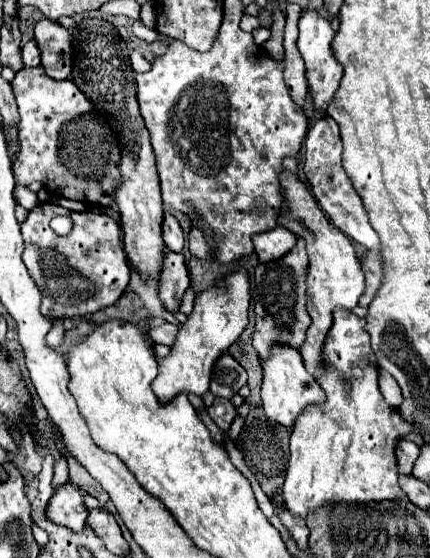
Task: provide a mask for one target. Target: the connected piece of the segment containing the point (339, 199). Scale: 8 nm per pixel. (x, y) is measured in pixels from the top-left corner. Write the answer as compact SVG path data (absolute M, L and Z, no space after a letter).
M323 117L323 119L315 121L305 137L305 167L303 167L305 177L311 185L311 193L317 199L319 207L325 211L325 215L331 219L331 223L339 231L343 231L347 237L355 239L357 243L361 243L365 249L381 251L377 233L373 231L367 211L361 205L361 197L357 195L347 173L343 171L341 151L343 151L343 145L341 145L337 123L331 117Z

